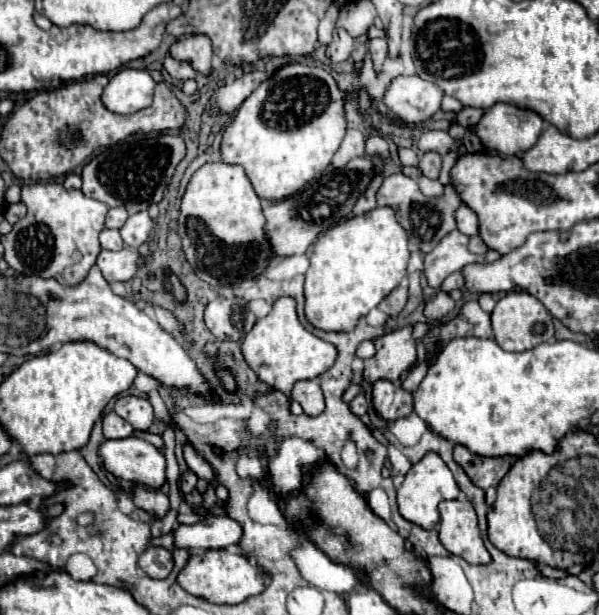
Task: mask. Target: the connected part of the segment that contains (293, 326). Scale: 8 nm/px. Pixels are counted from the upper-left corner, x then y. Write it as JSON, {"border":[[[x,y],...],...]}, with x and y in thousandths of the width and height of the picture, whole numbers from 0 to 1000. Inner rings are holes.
{"border":[[[467,483],[454,506],[431,519],[424,535],[404,551],[404,577],[427,610],[461,636],[484,642],[484,633],[501,616],[528,616],[561,587],[561,564],[511,538],[494,512],[494,493],[484,483]]]}

